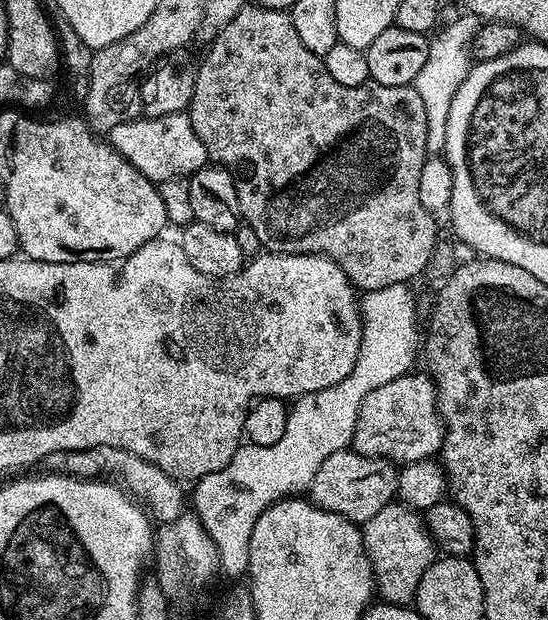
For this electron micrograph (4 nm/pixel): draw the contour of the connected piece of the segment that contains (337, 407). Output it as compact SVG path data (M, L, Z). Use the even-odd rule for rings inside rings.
M398 283L368 291L362 296L361 349L349 377L313 395L298 396L290 404L281 441L274 445L244 442L237 453L233 453L225 469L194 480L193 513L217 549L219 569L224 576L227 574L231 579L239 579L247 575L249 537L253 533L253 525L257 525L257 517L261 517L261 513L265 513L265 509L278 499L289 499L306 492L313 477L317 477L321 464L333 457L333 453L351 447L361 401L365 401L373 389L381 389L381 385L397 381L397 377L414 368L411 366L415 363L415 354L421 351L421 327L419 331L411 289L406 283Z

